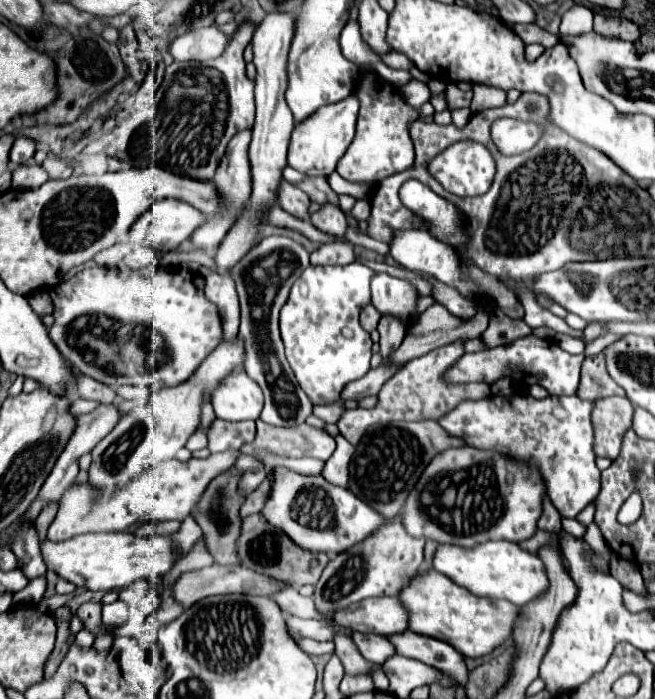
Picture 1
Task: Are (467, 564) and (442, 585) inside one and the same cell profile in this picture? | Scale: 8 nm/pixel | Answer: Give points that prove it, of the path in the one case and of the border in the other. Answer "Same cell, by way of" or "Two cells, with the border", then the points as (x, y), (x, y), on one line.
Two cells, with the border (433, 569), (449, 576), (456, 584), (467, 588), (476, 596), (497, 601), (509, 600), (512, 604), (521, 607)

